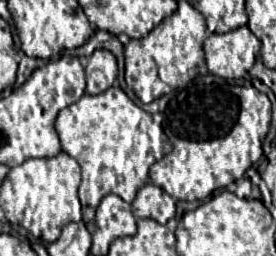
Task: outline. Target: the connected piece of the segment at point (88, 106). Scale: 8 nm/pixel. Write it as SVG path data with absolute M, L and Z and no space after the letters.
M110 87L100 95L82 95L58 113L54 127L62 151L82 167L82 183L78 188L82 207L96 209L108 193L122 197L126 203L134 201L138 189L148 181L150 165L172 150L162 121L162 113L146 113L120 87Z

